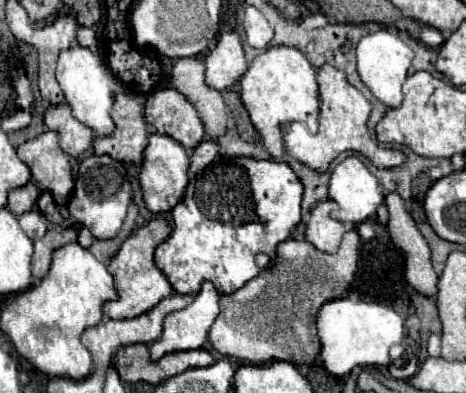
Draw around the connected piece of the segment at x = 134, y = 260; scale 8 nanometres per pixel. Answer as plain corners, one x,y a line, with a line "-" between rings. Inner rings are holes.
155,215
149,223
143,227
137,227
121,245
117,251
117,257
109,263
109,273
115,279
115,289
117,289
117,299
103,303
103,315
109,319
133,319
139,317
141,313
153,309
161,299
173,295
173,287
167,281
167,277
157,269
153,261
153,251
159,243
163,243
171,235
171,225
165,219
165,215

